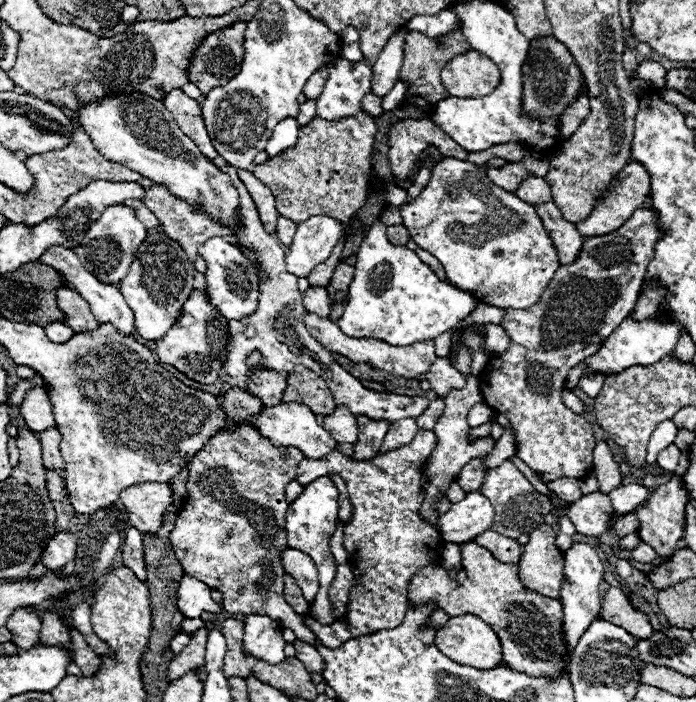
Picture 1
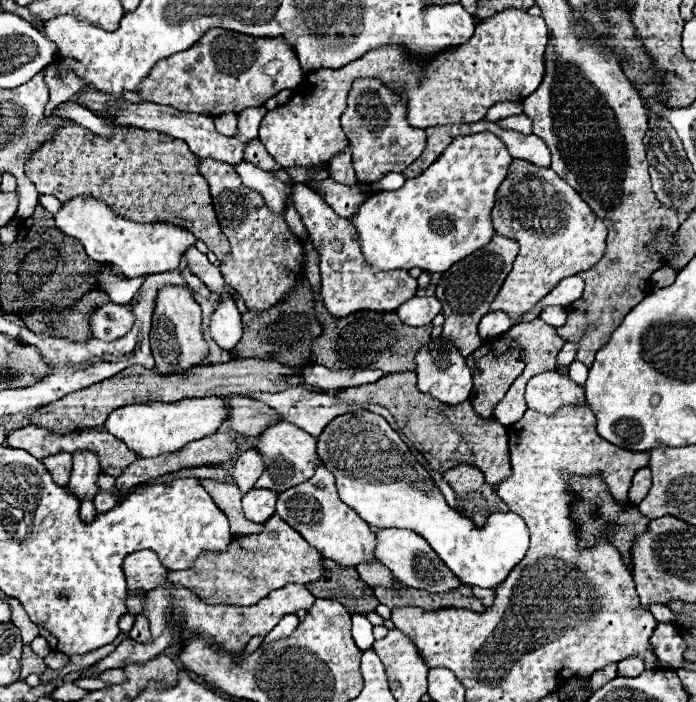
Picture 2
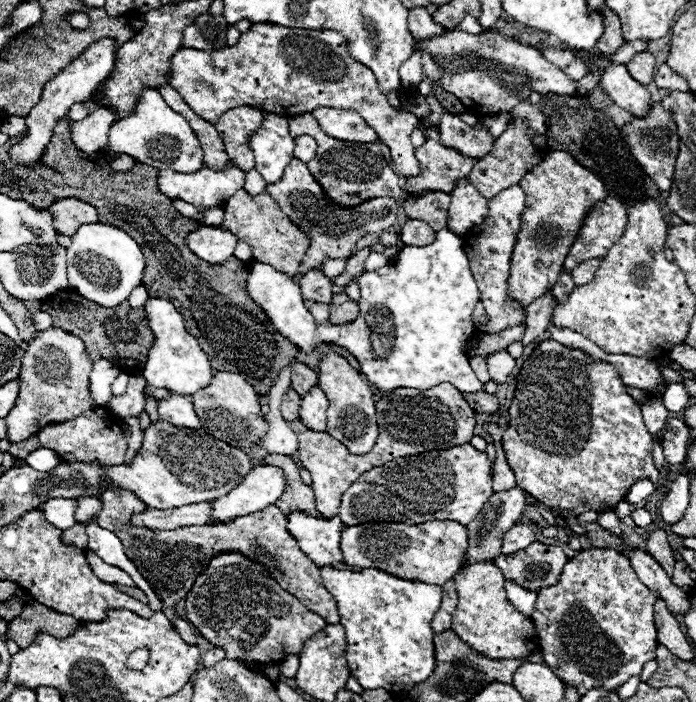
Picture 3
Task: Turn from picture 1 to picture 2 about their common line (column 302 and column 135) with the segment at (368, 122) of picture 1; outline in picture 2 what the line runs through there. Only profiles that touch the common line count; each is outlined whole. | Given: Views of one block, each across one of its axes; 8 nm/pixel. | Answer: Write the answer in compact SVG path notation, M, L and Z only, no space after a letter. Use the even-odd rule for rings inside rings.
M70 120L65 126L60 126L54 138L48 140L44 148L40 148L32 156L26 168L26 176L36 184L38 194L52 194L60 202L70 200L72 196L78 196L78 194L86 194L86 196L96 196L98 200L104 200L114 212L120 212L120 216L128 220L170 222L176 226L184 226L190 232L194 232L194 236L202 240L210 248L210 252L222 258L228 252L228 240L222 236L222 230L214 216L210 186L206 178L200 174L198 164L200 164L200 158L196 158L190 152L188 144L168 134L162 134L156 130L142 130L134 126L122 126L114 130L112 138L102 138L76 124L74 120Z

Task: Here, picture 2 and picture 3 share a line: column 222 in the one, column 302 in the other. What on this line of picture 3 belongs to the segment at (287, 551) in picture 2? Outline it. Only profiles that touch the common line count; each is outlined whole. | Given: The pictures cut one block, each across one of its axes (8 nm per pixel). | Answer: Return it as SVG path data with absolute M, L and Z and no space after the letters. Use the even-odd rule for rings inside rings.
M104 490L102 504L104 508L98 516L98 524L112 530L122 540L126 554L134 560L134 564L138 564L136 566L138 572L146 576L148 584L160 596L163 613L175 624L181 638L188 644L196 645L195 629L188 621L176 618L176 608L186 598L188 590L192 588L196 578L202 574L202 570L220 552L240 552L242 556L254 562L260 562L270 572L270 576L286 592L296 596L308 610L320 614L328 624L340 622L336 600L324 588L318 566L300 550L298 540L286 530L286 516L274 504L250 516L242 516L230 524L194 526L190 530L166 530L166 532L150 532L148 528L136 528L130 524L132 514L146 512L148 506L129 491Z

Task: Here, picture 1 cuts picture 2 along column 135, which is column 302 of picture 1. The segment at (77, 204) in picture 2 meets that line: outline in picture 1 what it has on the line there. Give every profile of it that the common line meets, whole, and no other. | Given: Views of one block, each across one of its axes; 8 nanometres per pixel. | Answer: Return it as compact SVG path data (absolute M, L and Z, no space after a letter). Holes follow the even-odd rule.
M310 216L300 222L286 254L288 270L298 278L306 278L316 264L330 256L340 236L342 228L330 216Z

